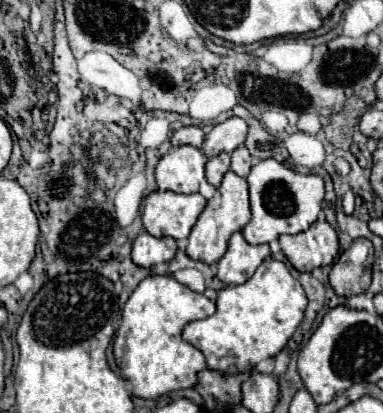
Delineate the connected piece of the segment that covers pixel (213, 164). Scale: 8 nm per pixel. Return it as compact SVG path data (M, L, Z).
M222 152L214 158L210 158L206 162L206 180L208 180L208 184L218 188L220 182L222 182L222 176L228 172L228 168L230 168L230 154Z

